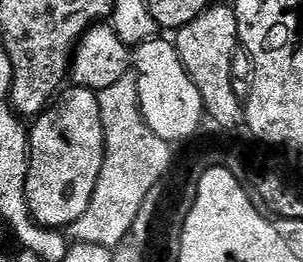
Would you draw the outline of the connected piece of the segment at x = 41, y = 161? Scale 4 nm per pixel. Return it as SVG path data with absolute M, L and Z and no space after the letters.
M67 86L60 91L57 99L34 117L29 128L29 147L27 150L27 177L25 178L25 198L31 217L41 226L56 230L67 230L85 210L97 190L97 178L103 165L105 134L101 122L101 106L96 93L90 88Z

